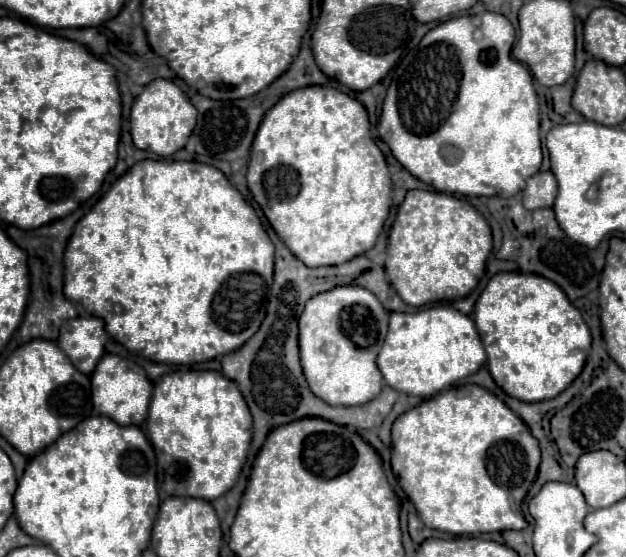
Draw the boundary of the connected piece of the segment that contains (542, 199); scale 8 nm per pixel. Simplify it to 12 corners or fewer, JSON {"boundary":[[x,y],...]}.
{"boundary":[[552,172],[528,178],[524,206],[538,210],[554,204],[556,178]]}

